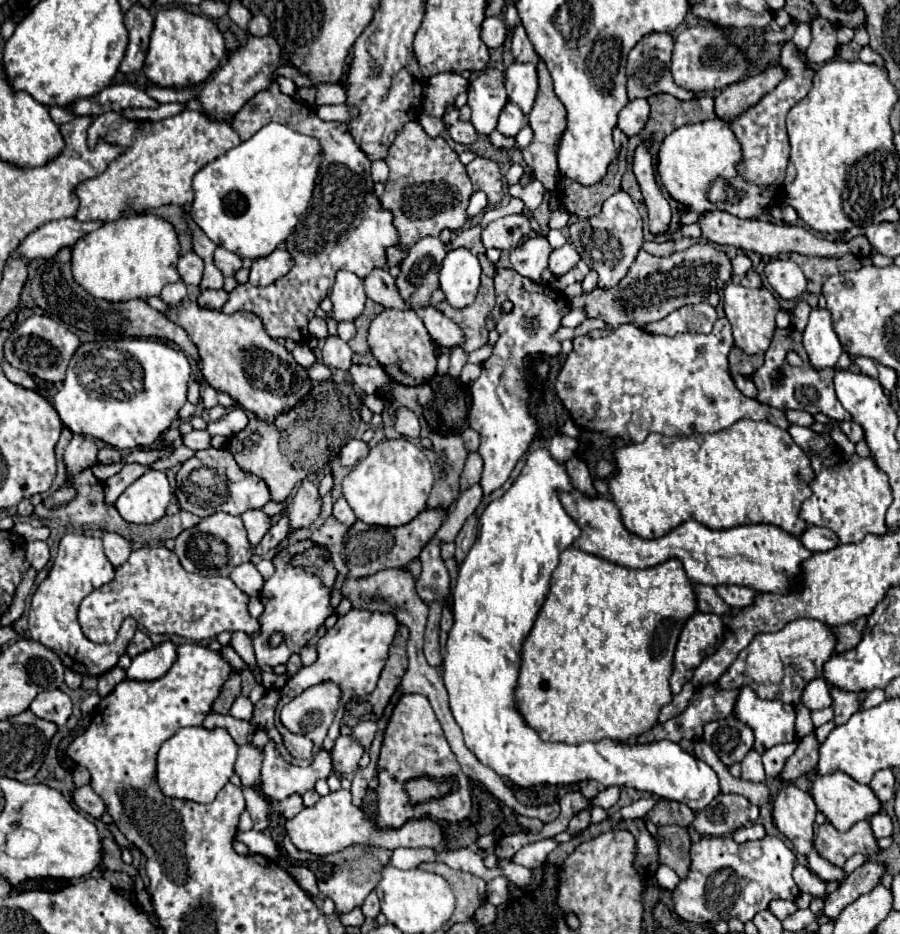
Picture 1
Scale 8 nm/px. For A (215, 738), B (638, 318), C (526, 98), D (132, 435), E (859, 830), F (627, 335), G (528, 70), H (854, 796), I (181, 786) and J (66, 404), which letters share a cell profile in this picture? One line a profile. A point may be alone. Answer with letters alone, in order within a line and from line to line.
A I
B
C G
D J
E
F
H

